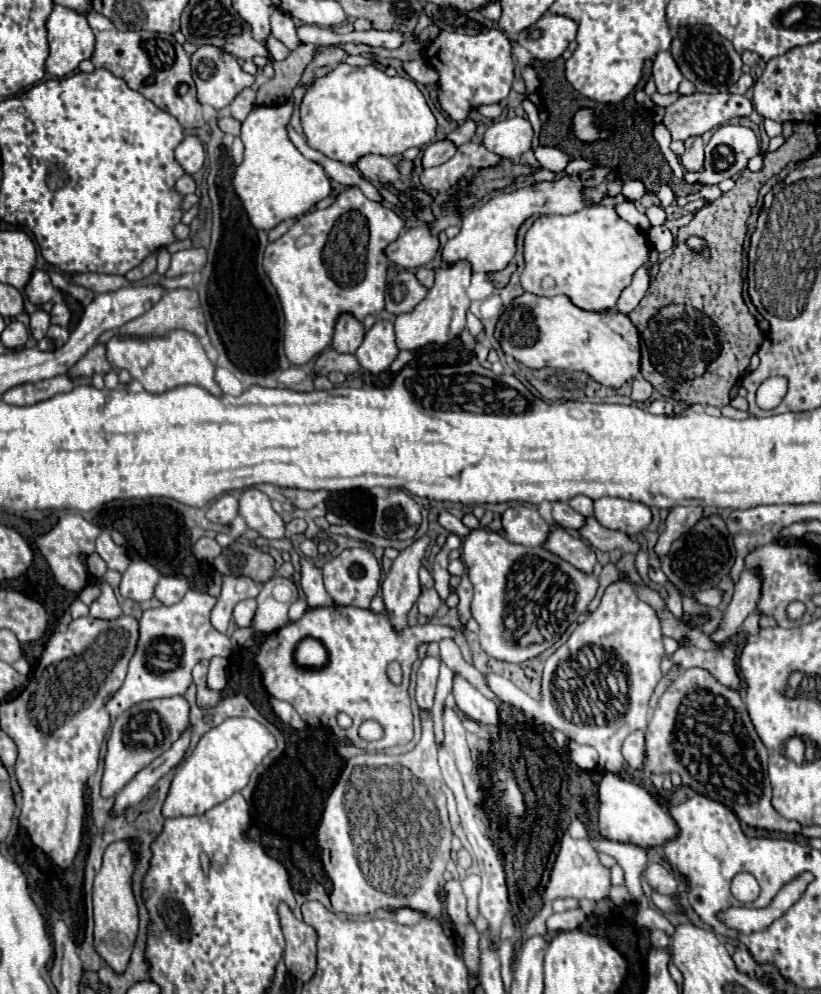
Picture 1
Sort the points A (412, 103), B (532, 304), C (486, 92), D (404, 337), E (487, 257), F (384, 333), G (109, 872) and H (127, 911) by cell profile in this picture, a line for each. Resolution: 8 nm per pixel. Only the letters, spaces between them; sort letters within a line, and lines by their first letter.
A
B
C
D
E
F
G H

